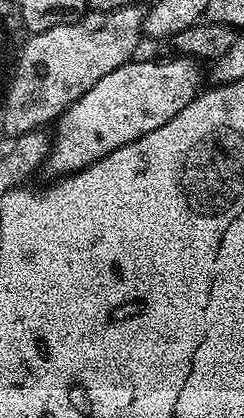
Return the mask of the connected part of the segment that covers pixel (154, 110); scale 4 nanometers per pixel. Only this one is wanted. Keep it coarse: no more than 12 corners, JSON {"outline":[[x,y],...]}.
{"outline":[[187,56],[110,70],[55,121],[46,168],[80,172],[199,96]]}

